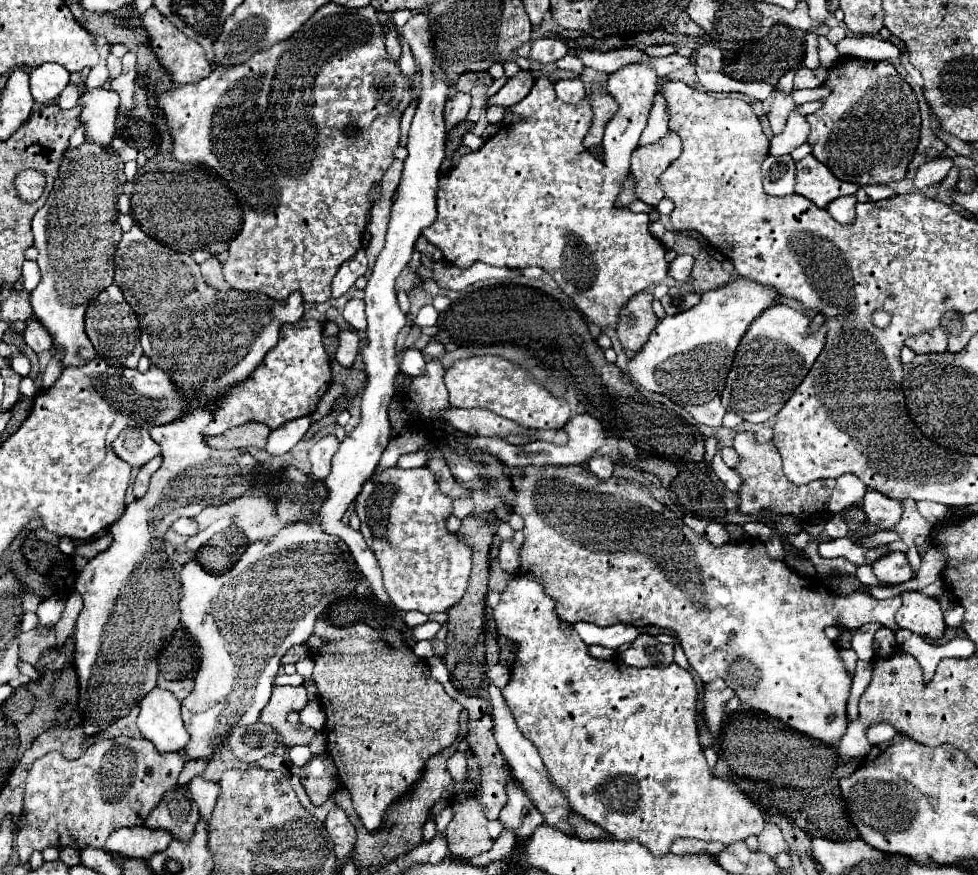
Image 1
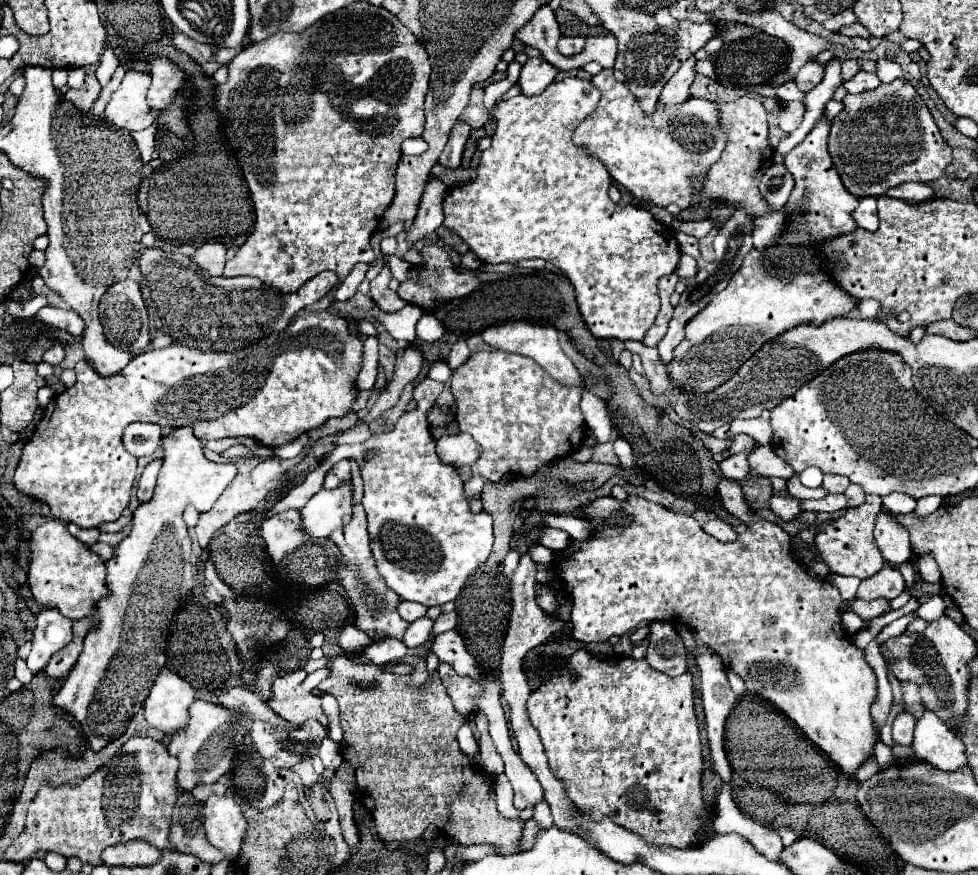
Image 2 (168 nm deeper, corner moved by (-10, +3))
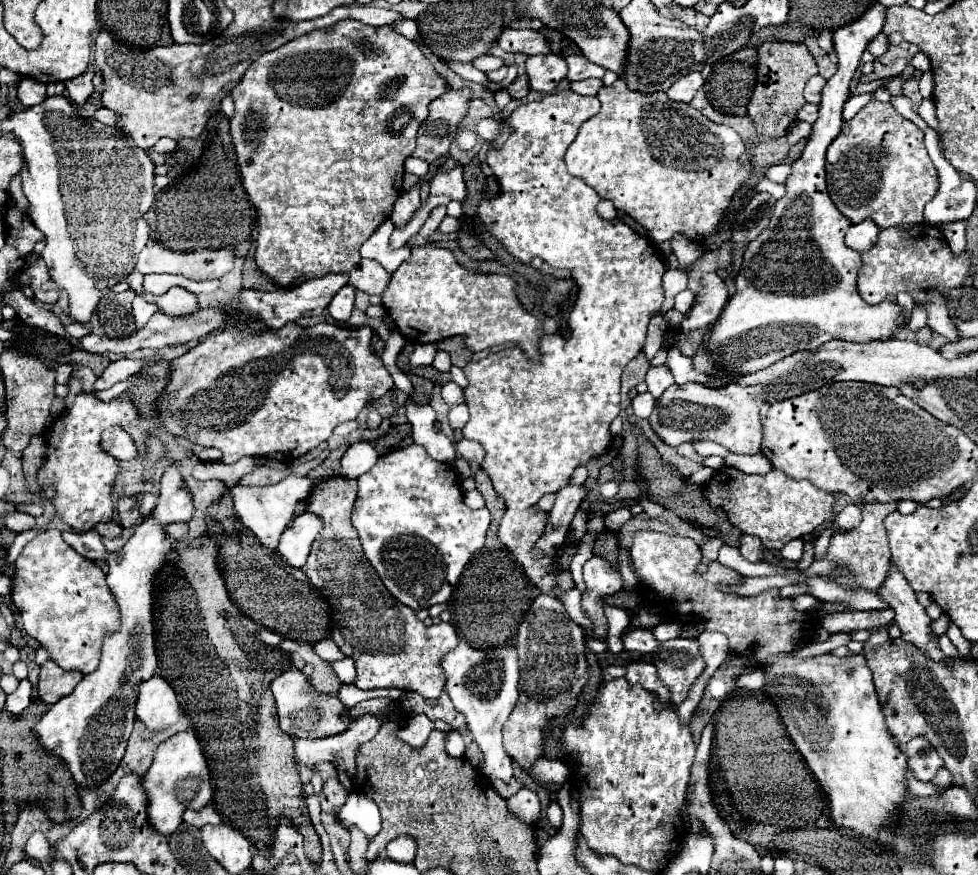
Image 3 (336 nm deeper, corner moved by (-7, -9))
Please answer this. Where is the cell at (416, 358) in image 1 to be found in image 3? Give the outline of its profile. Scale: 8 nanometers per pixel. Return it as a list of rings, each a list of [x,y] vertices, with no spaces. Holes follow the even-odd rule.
[[[446,383],[446,385],[442,385],[442,397],[444,397],[444,401],[448,403],[448,405],[454,405],[454,403],[462,403],[462,391],[460,391],[460,387],[456,385],[456,383]]]

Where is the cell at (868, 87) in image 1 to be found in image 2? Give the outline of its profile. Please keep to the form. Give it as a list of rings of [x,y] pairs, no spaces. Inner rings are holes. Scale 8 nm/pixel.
[[[903,79],[877,89],[847,95],[845,109],[831,121],[829,153],[849,193],[855,197],[881,197],[887,189],[907,181],[929,183],[945,175],[951,147],[935,125],[915,87]]]

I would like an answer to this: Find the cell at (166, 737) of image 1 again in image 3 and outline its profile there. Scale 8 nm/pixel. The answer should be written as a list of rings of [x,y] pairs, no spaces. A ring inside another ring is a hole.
[[[156,675],[154,679],[144,681],[136,701],[136,717],[150,731],[162,731],[174,725],[180,719],[180,703],[174,689]]]

